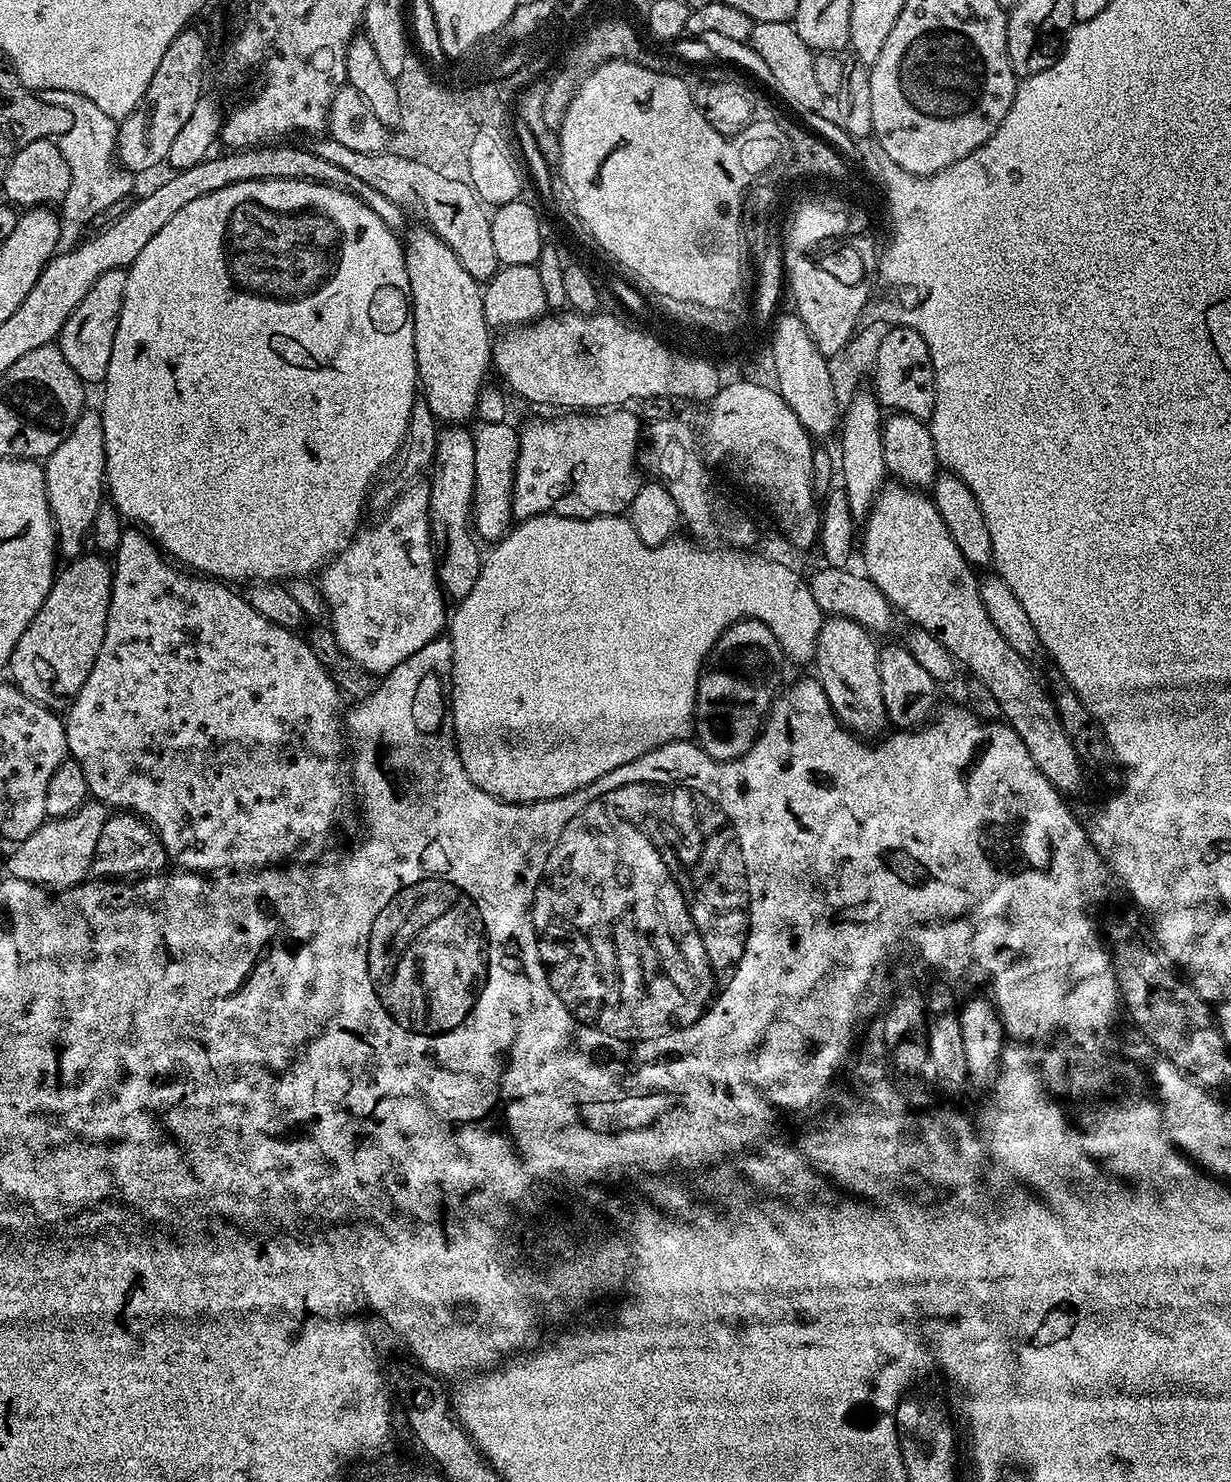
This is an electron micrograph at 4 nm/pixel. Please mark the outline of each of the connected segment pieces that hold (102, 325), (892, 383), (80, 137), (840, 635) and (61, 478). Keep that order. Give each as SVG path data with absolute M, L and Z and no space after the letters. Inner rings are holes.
M123 268L106 270L106 274L102 274L94 286L90 286L86 298L78 302L60 331L58 347L62 350L62 358L70 362L70 370L74 370L85 385L103 385L106 370L110 370L110 350L114 350L114 334L118 334L118 318L124 305L127 277L128 273Z
M892 326L878 346L874 376L876 388L874 395L880 401L881 409L892 412L905 412L925 422L931 421L934 402L936 401L936 383L934 366L926 338L918 330L903 326Z
M47 88L44 99L48 105L60 106L71 116L70 129L58 138L57 144L62 156L70 167L70 188L66 198L60 203L60 212L67 222L86 222L94 219L110 206L126 197L134 186L135 177L127 170L112 171L116 164L116 134L118 122L112 116L103 113L97 105L85 95L73 91Z
M833 615L827 617L819 630L819 638L816 643L816 659L814 667L817 679L826 692L827 700L835 714L849 731L860 736L871 736L888 724L885 714L885 703L882 699L881 679L878 675L878 662L880 661L879 645L875 644L873 633L867 628L856 623L846 616Z
M85 410L78 418L78 422L74 422L74 430L70 430L70 434L66 434L66 442L62 442L62 446L58 446L58 450L54 450L46 457L43 466L50 514L52 521L56 523L59 555L64 558L75 558L85 551L83 540L85 542L89 539L95 514L106 496L106 477L104 474L106 446L104 445L104 431L99 411Z

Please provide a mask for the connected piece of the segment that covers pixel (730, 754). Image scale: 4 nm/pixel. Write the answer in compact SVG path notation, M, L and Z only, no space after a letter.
M739 620L737 624L733 624L726 633L726 638L721 638L716 645L710 650L706 661L706 670L701 672L700 681L696 687L696 718L694 721L694 736L698 741L704 753L712 756L716 760L733 760L742 754L746 754L750 750L752 743L756 741L756 736L761 728L764 727L764 719L768 716L768 710L772 707L772 701L778 695L778 687L776 688L776 675L780 672L780 663L785 663L786 657L781 644L774 638L774 634L760 620Z

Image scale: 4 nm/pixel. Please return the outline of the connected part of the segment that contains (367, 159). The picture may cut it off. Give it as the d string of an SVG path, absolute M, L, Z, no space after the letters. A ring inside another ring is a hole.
M324 134L316 139L320 138L321 140L310 144L311 151L317 152L322 158L326 158L326 162L331 162L334 166L342 166L342 170L366 182L368 186L378 190L378 194L386 194L386 198L390 198L395 204L401 206L416 204L417 210L424 215L423 223L437 232L442 242L446 242L446 246L454 250L454 254L458 254L458 262L462 262L464 269L475 280L481 282L491 280L498 267L494 254L494 237L490 235L492 218L489 209L477 196L471 184L454 178L445 178L435 170L430 170L430 166L422 166L422 162L411 160L399 151L396 153L392 152L393 150L385 150L364 154L342 146L342 142L333 140L331 135Z

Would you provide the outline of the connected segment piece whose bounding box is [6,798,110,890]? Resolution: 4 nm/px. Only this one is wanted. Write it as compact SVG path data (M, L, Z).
M89 798L71 816L57 816L45 819L44 824L38 826L38 830L34 830L34 834L30 834L30 838L19 841L13 847L16 849L8 856L7 875L19 880L25 880L31 884L38 884L41 888L49 890L73 888L76 884L83 883L89 879L92 870L92 859L96 856L98 838L102 835L102 826L107 822L109 815L109 809L105 805L98 800Z

